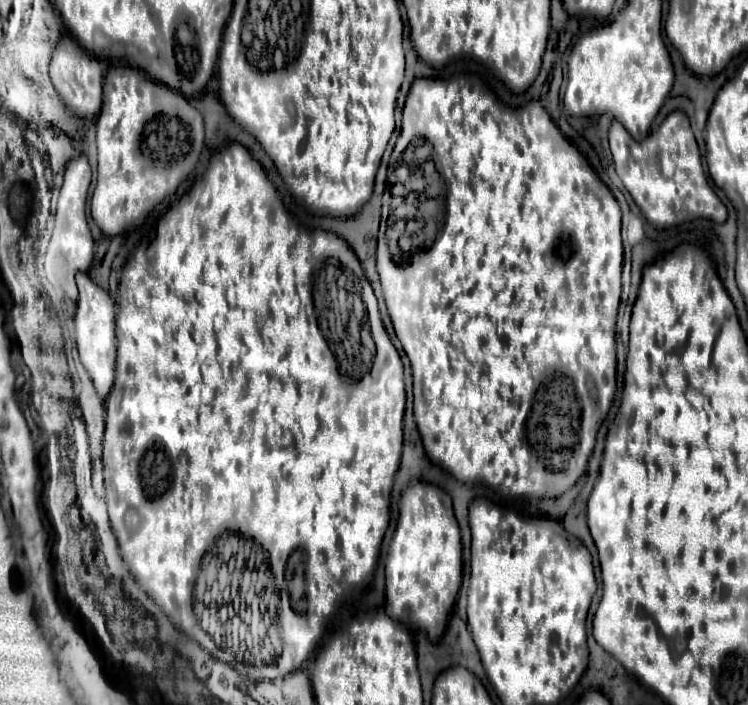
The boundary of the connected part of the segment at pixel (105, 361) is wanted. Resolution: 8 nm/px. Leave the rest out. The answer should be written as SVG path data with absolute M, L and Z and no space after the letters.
M77 271L77 315L75 315L75 335L79 359L87 373L91 375L97 393L105 397L113 387L113 369L115 369L115 301L109 293L91 281L91 277L83 271Z

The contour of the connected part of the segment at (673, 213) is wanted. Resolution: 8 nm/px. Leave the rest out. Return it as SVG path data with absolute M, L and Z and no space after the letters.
M683 111L669 113L665 121L643 141L635 141L619 121L613 121L609 127L609 145L619 179L643 211L645 219L657 229L679 225L695 217L715 221L727 219L727 207L707 183L699 147L691 131L689 117Z

